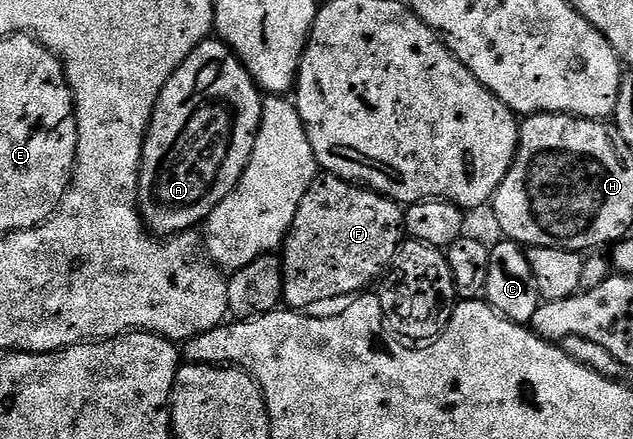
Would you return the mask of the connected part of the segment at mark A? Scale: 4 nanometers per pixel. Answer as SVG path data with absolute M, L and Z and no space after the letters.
M208 40L200 44L180 64L177 72L173 72L173 76L169 76L169 80L165 84L165 88L161 92L161 96L151 113L151 122L147 126L147 135L143 141L143 159L139 165L139 215L143 217L143 225L152 234L156 236L170 236L194 231L198 227L195 225L198 222L199 225L206 223L207 218L213 212L213 208L217 208L217 204L221 204L221 200L225 200L225 196L229 196L229 192L233 192L233 188L239 183L245 168L249 164L251 153L253 152L253 144L259 135L259 125L263 115L263 100L264 95L259 87L256 86L255 79L252 78L251 73L245 69L242 60L222 40Z

